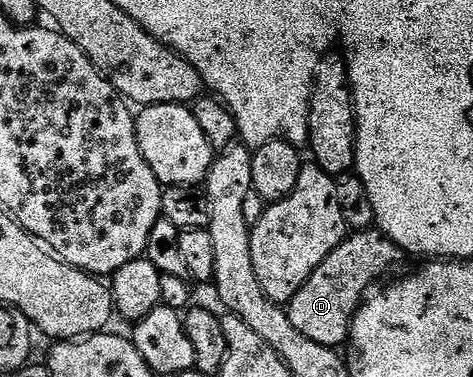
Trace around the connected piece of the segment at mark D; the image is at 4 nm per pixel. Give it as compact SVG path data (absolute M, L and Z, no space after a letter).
M376 228L361 230L358 234L350 233L287 304L291 324L317 344L334 348L344 345L357 310L370 293L369 285L376 278L388 279L388 274L400 264L401 258L403 251Z

